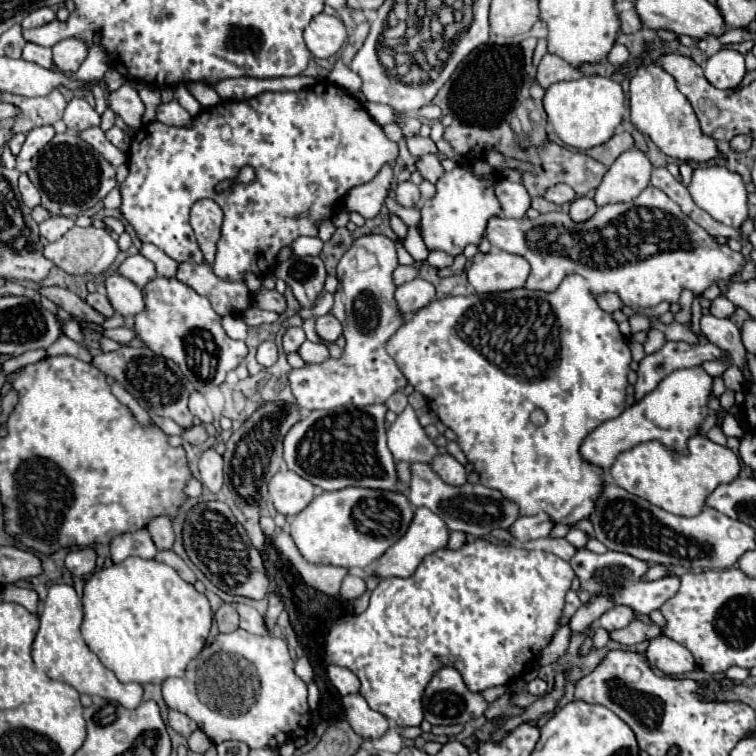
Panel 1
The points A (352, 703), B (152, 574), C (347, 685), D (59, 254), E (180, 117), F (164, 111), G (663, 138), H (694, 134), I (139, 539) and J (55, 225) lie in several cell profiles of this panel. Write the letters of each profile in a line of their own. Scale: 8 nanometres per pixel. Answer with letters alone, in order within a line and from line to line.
A
B
C
D
E F
G H
I
J

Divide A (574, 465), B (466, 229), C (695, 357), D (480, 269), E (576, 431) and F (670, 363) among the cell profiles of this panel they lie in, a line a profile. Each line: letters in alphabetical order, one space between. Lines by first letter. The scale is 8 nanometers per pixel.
A E
B
C F
D

